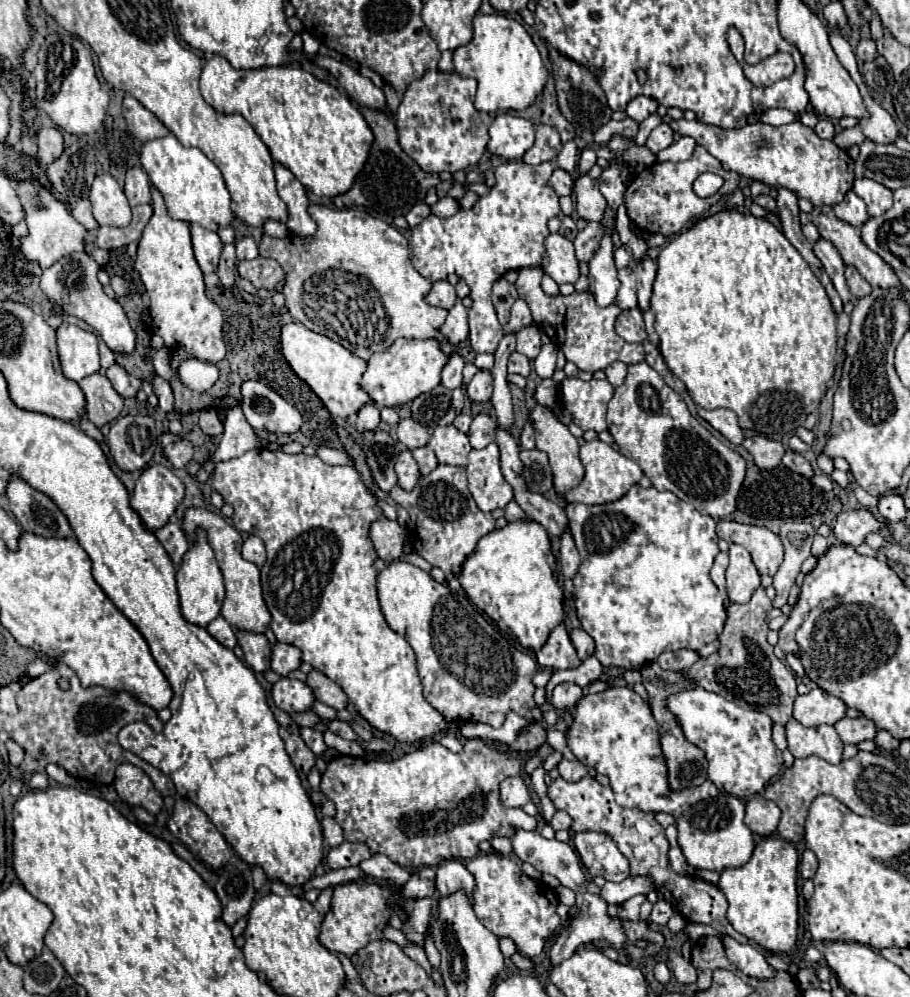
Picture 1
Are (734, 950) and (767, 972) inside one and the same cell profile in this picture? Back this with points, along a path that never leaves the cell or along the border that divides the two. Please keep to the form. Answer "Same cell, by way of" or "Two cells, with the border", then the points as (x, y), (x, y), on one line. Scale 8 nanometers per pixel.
Same cell, by way of (746, 950)

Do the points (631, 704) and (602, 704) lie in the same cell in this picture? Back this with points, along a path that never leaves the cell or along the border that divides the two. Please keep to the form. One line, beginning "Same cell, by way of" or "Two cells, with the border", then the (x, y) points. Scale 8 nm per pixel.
Same cell, by way of (627, 703)

